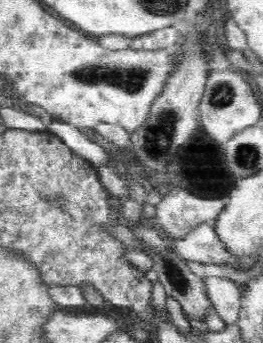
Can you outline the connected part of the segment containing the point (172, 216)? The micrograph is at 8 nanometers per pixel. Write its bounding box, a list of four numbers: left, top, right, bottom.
[156,189,227,240]

